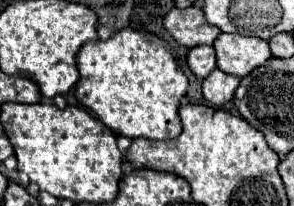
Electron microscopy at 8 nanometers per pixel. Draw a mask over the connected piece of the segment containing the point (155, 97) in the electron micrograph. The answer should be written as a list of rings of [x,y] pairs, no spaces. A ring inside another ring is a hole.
[[[123,28],[107,40],[93,40],[83,44],[77,52],[77,68],[81,78],[75,84],[75,98],[103,124],[107,124],[115,134],[127,138],[143,136],[149,140],[171,140],[181,134],[181,120],[177,116],[177,108],[179,100],[187,92],[189,82],[183,70],[177,66],[169,46],[161,38],[147,32]]]

